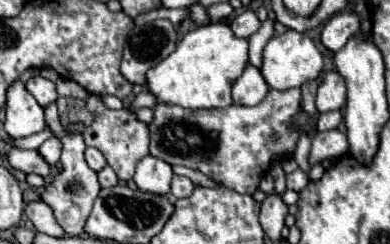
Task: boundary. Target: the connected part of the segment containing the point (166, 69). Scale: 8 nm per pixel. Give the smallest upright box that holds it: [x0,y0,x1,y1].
[146,24,248,108]

